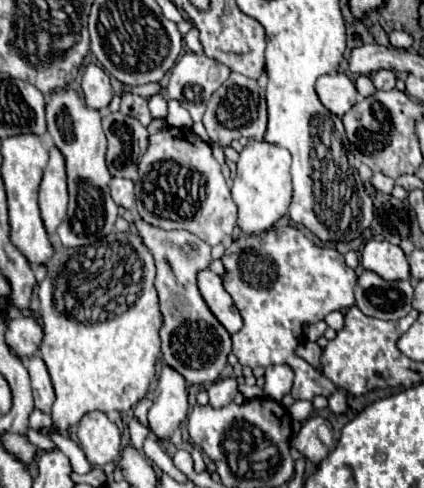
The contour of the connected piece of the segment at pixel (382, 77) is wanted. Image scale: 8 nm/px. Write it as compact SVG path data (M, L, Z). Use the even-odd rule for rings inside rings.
M378 70L372 76L372 82L378 90L392 90L396 84L396 74L392 70Z

